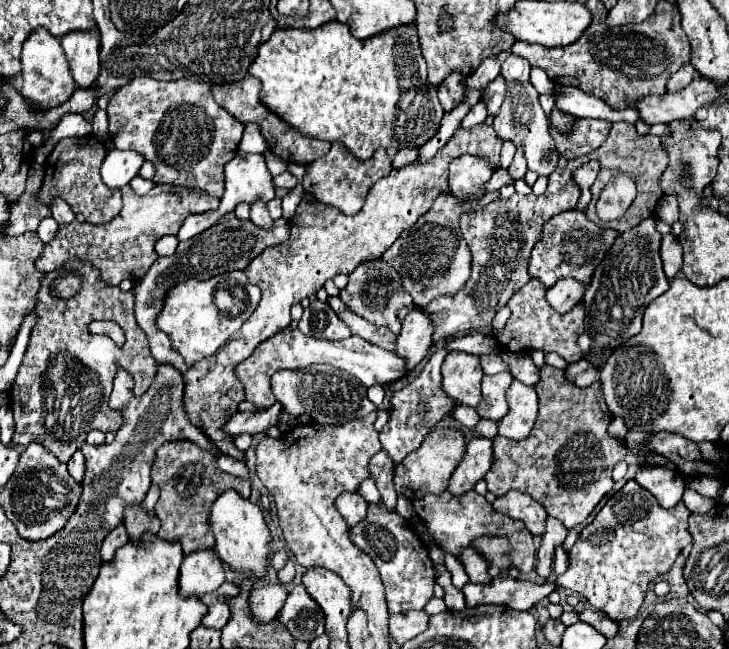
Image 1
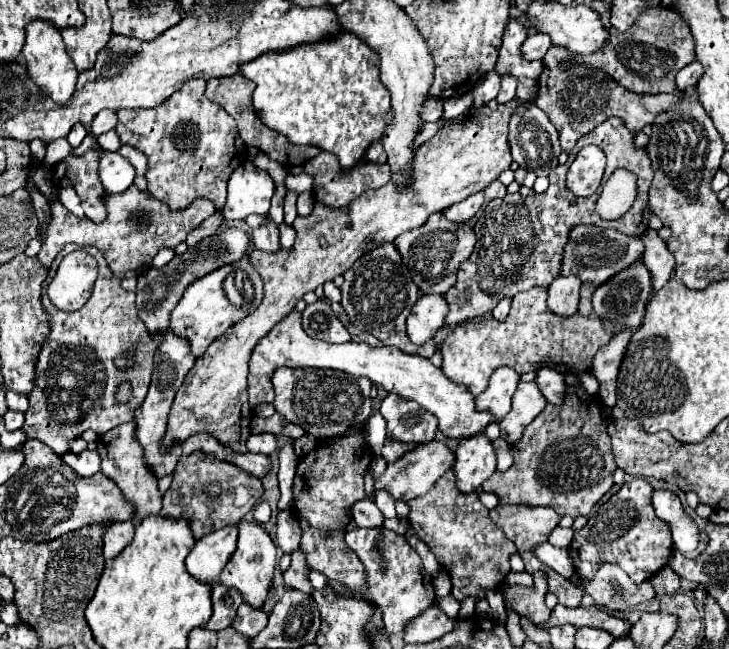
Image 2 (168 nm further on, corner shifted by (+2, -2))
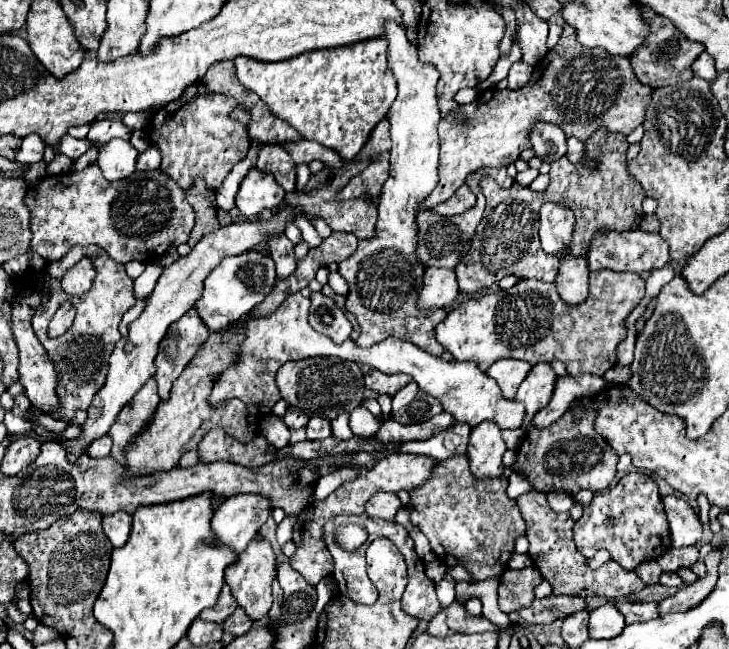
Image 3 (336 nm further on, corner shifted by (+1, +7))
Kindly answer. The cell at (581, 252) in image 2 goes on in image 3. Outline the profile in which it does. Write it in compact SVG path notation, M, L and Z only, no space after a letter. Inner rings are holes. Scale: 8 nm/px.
M636 228L636 230L626 230L626 232L606 232L606 230L602 232L602 230L598 230L592 236L586 260L588 260L590 272L608 268L614 272L642 274L642 272L650 272L654 268L666 266L670 262L670 256L668 256L666 240L662 240L660 234L650 234L650 232L644 232L642 228Z

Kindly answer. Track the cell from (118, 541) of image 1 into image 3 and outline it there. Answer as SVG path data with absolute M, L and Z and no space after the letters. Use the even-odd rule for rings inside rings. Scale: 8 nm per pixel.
M114 512L110 516L104 516L102 520L102 528L104 534L110 538L112 546L124 546L130 534L130 526L132 526L132 516L126 512Z

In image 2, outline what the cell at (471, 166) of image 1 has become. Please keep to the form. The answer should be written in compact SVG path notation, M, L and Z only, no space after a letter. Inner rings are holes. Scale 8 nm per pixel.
M475 193L471 197L467 197L465 201L455 203L449 209L445 209L443 215L453 223L465 223L481 209L481 203L483 203L483 193Z

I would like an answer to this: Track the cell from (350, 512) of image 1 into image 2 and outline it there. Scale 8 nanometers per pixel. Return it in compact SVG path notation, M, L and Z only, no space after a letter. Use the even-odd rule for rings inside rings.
M363 499L363 501L357 501L353 507L353 519L355 519L355 525L357 527L367 527L367 529L373 529L373 527L381 527L385 517L383 513L377 509L375 501L373 499Z

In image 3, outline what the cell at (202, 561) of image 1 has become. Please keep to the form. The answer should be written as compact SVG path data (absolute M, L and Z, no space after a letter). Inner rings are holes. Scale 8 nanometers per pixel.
M258 494L230 496L212 516L212 536L218 546L240 554L266 522L270 502Z

